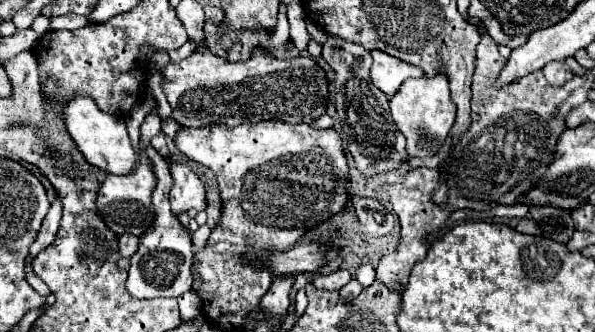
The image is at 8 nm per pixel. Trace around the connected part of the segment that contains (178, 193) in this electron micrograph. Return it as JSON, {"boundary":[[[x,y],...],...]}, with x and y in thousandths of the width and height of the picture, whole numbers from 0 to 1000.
{"boundary":[[[286,488],[286,518],[292,536],[292,560],[286,572],[286,620],[289,645],[303,651],[316,633],[346,633],[346,566],[339,542],[323,518],[313,494]]]}

